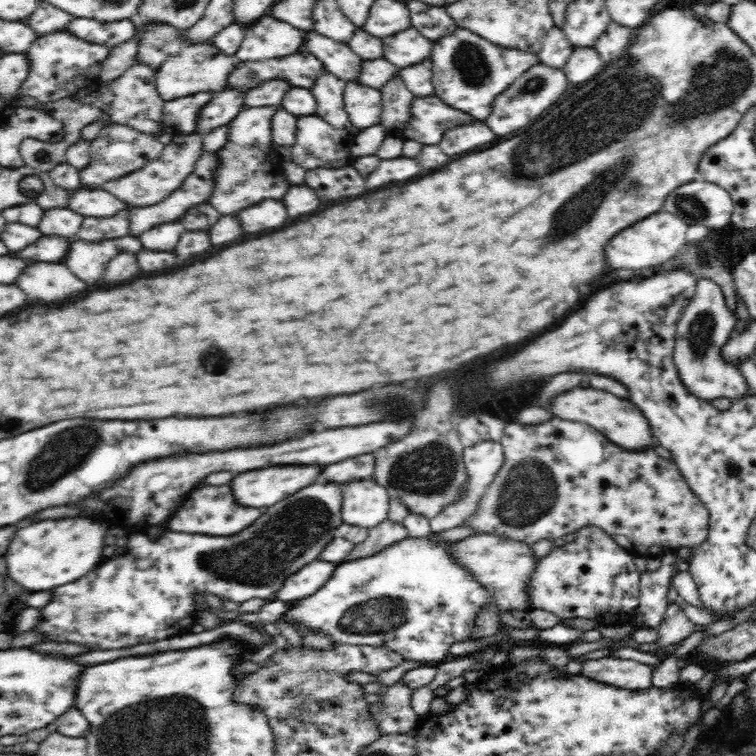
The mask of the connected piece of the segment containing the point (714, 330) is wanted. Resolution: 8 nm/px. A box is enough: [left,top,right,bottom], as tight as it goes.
[672,278,748,401]

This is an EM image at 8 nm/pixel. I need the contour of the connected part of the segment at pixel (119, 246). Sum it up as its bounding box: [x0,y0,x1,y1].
[64,236,140,282]

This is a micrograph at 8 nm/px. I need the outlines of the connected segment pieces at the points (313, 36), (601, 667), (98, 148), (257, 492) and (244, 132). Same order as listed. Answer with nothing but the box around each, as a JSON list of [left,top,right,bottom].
[[304,30,364,80],[580,656,653,690],[80,123,165,186],[232,466,322,506],[210,106,288,214]]

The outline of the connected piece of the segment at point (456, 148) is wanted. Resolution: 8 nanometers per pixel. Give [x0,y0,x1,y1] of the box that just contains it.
[440,122,496,156]

